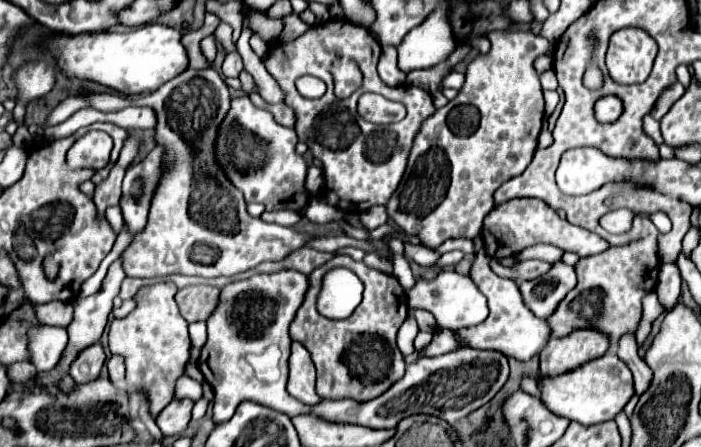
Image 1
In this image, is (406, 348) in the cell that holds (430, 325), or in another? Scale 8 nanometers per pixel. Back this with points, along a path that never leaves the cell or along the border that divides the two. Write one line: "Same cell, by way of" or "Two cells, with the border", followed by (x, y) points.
Two cells, with the border (409, 317), (412, 317), (417, 322), (419, 331)

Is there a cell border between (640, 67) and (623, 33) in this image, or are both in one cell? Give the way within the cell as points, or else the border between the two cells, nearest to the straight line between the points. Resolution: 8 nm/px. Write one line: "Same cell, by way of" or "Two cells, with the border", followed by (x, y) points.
Same cell, by way of (625, 43)

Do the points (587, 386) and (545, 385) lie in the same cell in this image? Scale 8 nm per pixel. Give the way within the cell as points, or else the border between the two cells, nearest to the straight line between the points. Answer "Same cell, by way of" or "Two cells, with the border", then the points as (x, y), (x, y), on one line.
Same cell, by way of (567, 389)

